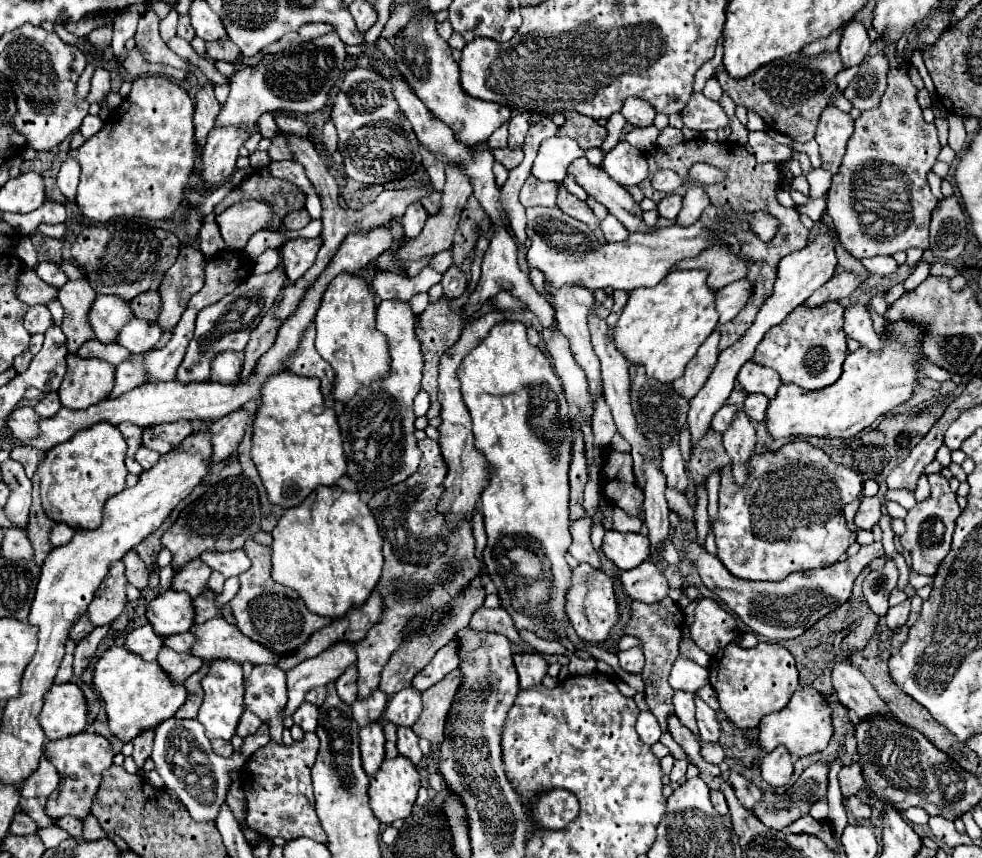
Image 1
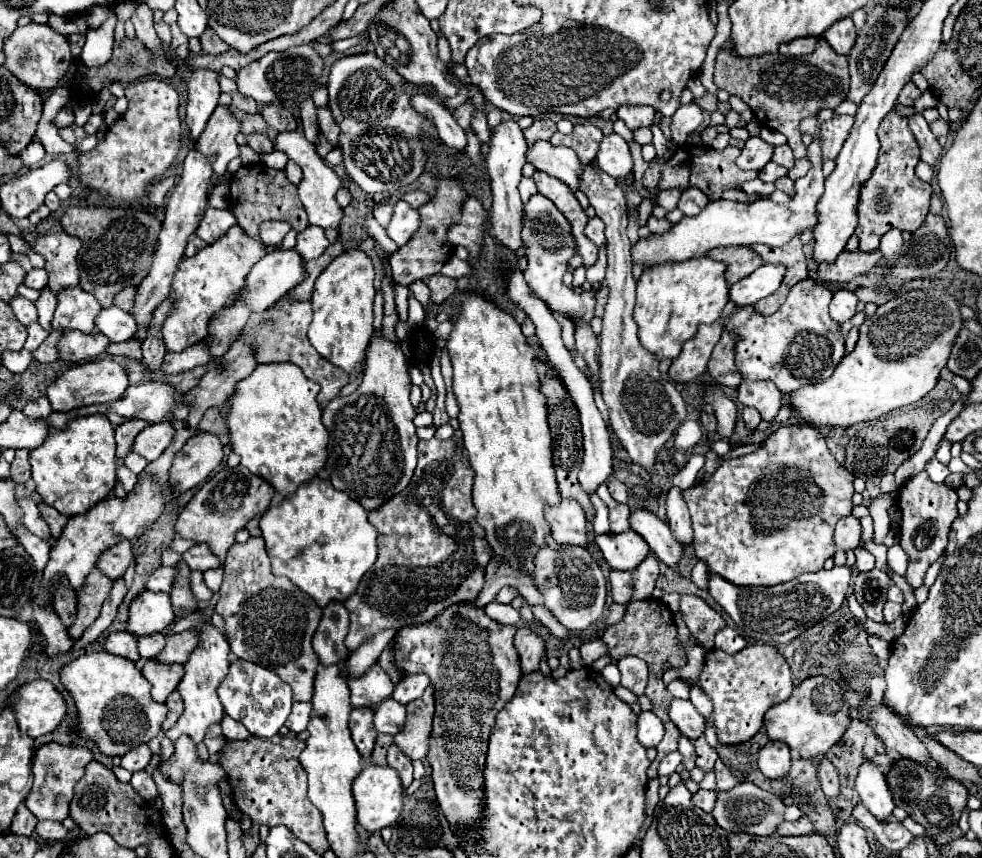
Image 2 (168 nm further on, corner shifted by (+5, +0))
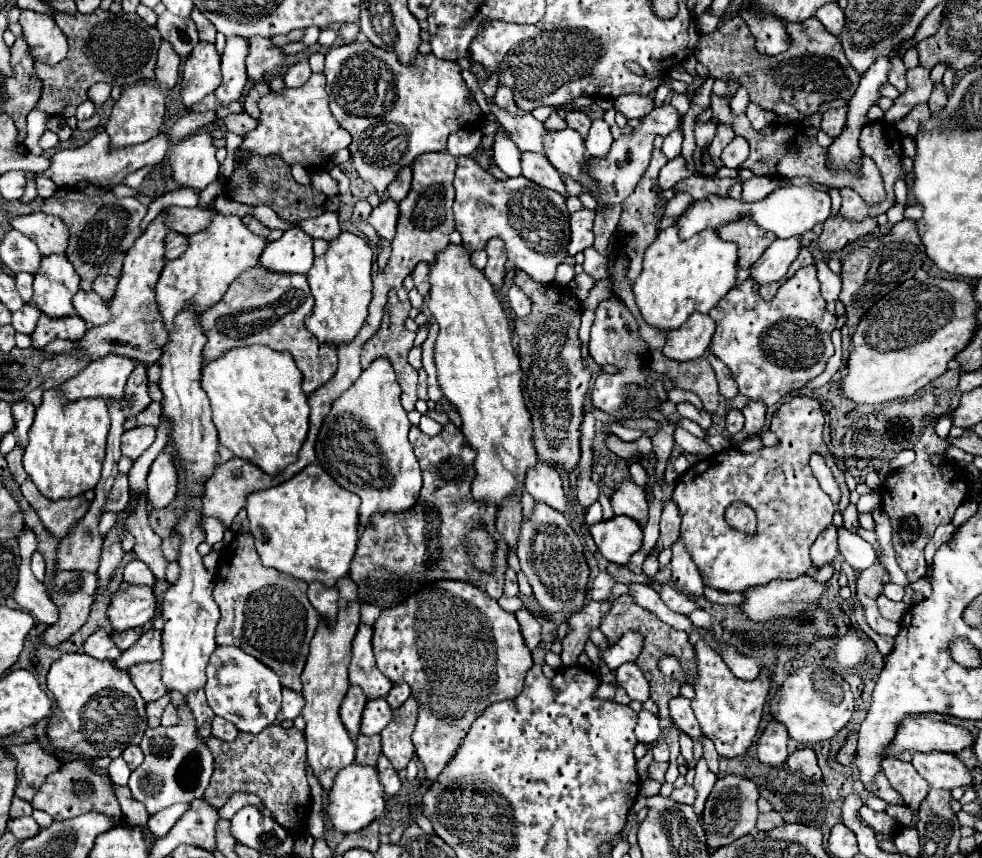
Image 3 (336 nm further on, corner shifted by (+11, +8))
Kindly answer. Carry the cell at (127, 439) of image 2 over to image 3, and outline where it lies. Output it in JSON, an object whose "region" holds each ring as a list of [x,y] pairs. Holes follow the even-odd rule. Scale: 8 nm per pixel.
{"region":[[[150,403],[144,411],[140,411],[138,415],[130,415],[124,423],[124,431],[132,429],[132,427],[138,427],[138,425],[152,425],[152,427],[158,427],[160,423],[160,413],[162,413],[162,405],[160,403]]]}

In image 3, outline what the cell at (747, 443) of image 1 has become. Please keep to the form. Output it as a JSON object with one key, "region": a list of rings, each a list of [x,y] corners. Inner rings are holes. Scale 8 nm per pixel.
{"region":[[[650,351],[650,367],[656,373],[666,375],[674,383],[674,387],[696,393],[710,415],[716,413],[720,391],[718,391],[714,369],[710,367],[706,357],[680,363],[664,357],[660,351]]]}

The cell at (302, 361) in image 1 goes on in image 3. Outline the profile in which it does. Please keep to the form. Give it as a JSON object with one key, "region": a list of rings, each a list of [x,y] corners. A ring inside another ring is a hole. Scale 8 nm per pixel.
{"region":[[[260,265],[244,271],[230,283],[222,301],[204,311],[198,319],[200,329],[208,337],[202,353],[204,363],[222,357],[222,353],[234,347],[248,347],[254,343],[266,345],[274,351],[292,353],[298,369],[306,379],[306,383],[302,383],[302,391],[306,395],[314,393],[332,379],[338,367],[338,357],[332,345],[320,345],[316,337],[306,331],[304,317],[312,313],[312,305],[314,299],[310,295],[306,275],[270,273]]]}

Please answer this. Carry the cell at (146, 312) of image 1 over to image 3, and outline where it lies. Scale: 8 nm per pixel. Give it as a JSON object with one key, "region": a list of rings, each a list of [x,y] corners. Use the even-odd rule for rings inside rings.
{"region":[[[100,275],[94,283],[92,283],[92,289],[104,297],[104,301],[110,301],[116,293],[116,285],[118,285],[118,277],[112,277],[112,275]]]}

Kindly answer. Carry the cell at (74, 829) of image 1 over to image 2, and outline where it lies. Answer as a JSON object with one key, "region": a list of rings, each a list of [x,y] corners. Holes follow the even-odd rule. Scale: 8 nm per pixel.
{"region":[[[38,821],[36,829],[34,829],[34,835],[38,835],[44,841],[56,841],[56,839],[66,837],[66,829],[58,821],[56,823],[54,821]]]}

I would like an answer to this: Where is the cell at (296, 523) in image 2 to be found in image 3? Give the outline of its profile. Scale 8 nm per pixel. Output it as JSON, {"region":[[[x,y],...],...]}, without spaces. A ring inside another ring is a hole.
{"region":[[[308,465],[298,475],[272,489],[250,493],[246,511],[250,519],[250,533],[256,541],[256,551],[266,567],[274,567],[304,583],[318,581],[324,587],[334,587],[338,579],[348,575],[352,557],[356,555],[356,547],[360,541],[358,507],[360,497],[356,493],[342,489],[322,467]]]}

